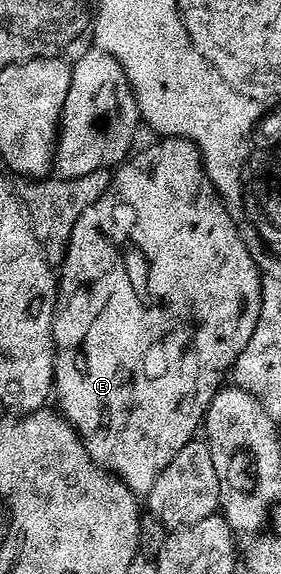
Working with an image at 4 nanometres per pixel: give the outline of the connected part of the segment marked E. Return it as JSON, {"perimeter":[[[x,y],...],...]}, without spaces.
{"perimeter":[[[170,137],[160,138],[159,143],[151,143],[144,151],[136,150],[126,161],[114,168],[111,180],[109,181],[109,189],[105,189],[105,193],[101,193],[101,197],[97,197],[97,201],[93,201],[93,205],[89,205],[89,209],[85,209],[85,213],[81,213],[81,217],[77,217],[77,225],[73,225],[73,233],[71,240],[67,246],[67,252],[63,258],[63,266],[61,274],[57,279],[57,294],[55,296],[55,316],[53,317],[53,341],[55,342],[55,377],[53,380],[53,399],[57,404],[57,410],[68,423],[71,424],[73,430],[79,434],[83,445],[89,457],[99,467],[116,475],[129,490],[137,497],[146,497],[153,489],[153,481],[157,481],[157,477],[161,477],[161,469],[165,469],[165,465],[169,465],[169,461],[173,461],[173,457],[177,457],[177,453],[181,453],[181,449],[185,449],[185,445],[190,439],[196,438],[198,429],[204,422],[207,407],[211,403],[211,398],[217,394],[220,387],[224,386],[225,380],[228,378],[229,372],[234,368],[238,355],[249,344],[249,339],[253,336],[254,327],[257,325],[258,313],[261,309],[262,301],[262,283],[264,276],[261,274],[259,267],[253,261],[253,257],[249,253],[249,249],[245,245],[245,241],[241,237],[241,233],[237,229],[237,225],[233,221],[233,217],[227,211],[226,205],[219,198],[218,191],[211,183],[207,170],[203,167],[203,160],[199,154],[199,148],[187,139],[173,139]]]}

